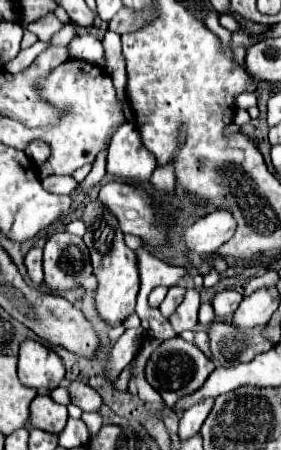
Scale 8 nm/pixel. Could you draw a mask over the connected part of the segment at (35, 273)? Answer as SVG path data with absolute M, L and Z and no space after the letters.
M34 246L30 252L24 256L24 266L28 270L28 276L34 284L42 284L42 248Z

